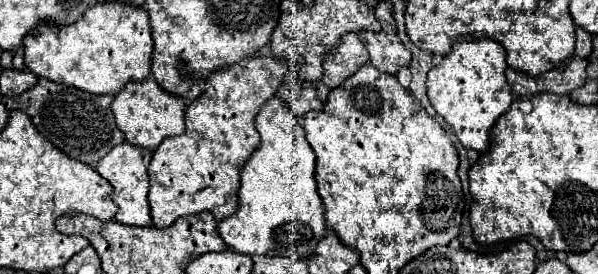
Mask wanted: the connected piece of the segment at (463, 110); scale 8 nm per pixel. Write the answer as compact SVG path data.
M496 40L454 44L452 52L428 72L428 98L434 110L452 126L464 148L484 152L490 144L490 128L514 100L506 84L506 52Z

